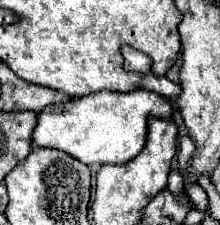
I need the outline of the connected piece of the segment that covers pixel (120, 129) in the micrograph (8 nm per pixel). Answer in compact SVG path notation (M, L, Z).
M133 90L127 94L119 92L95 92L91 96L73 98L65 104L47 106L37 114L37 124L31 134L31 142L37 148L55 148L71 154L87 166L101 164L123 164L137 156L145 146L147 118L167 118L173 114L169 100L149 90Z

